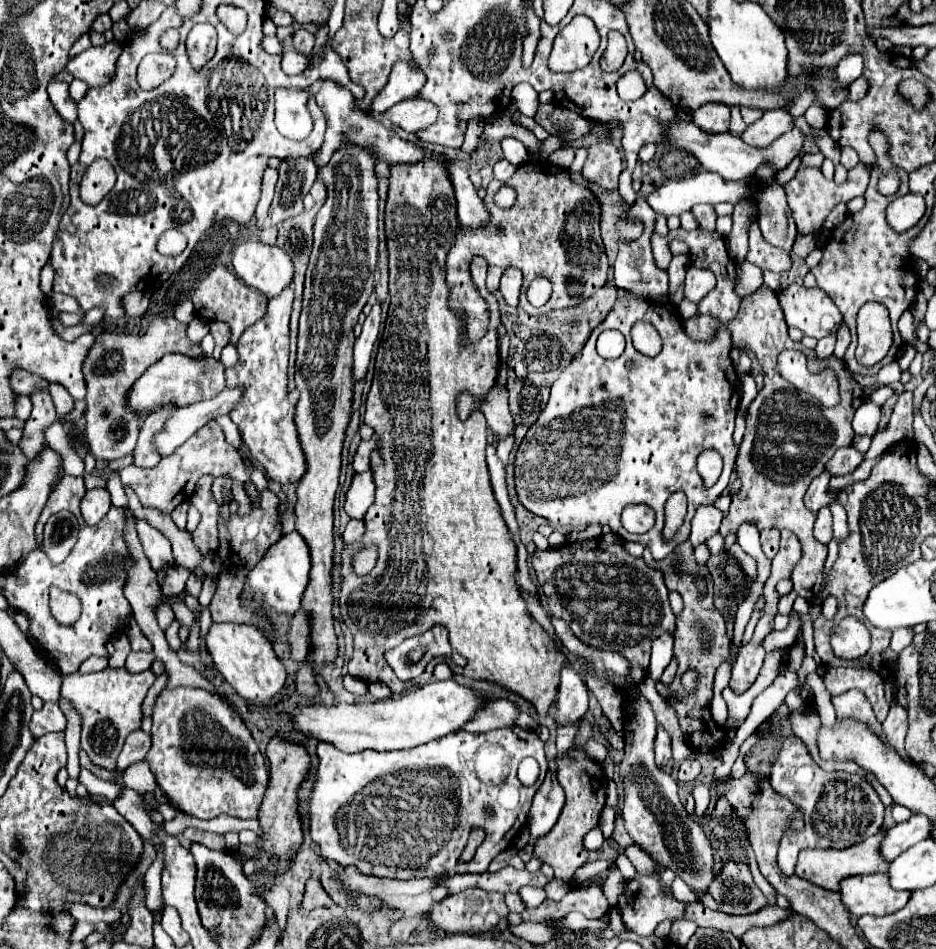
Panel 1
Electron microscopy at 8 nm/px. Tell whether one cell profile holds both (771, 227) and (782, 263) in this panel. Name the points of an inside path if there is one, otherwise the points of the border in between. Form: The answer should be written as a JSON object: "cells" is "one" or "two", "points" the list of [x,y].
{"cells":"two","points":[[757,220],[766,242],[790,254]]}

